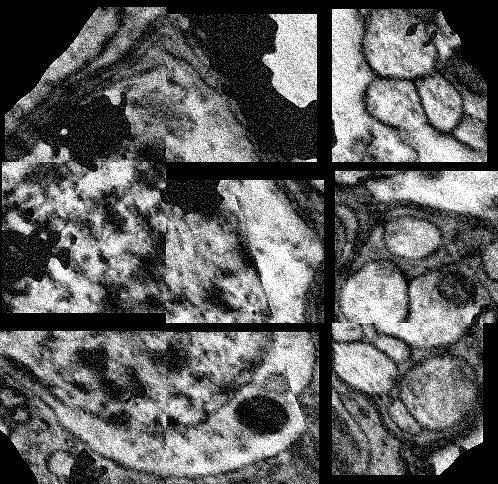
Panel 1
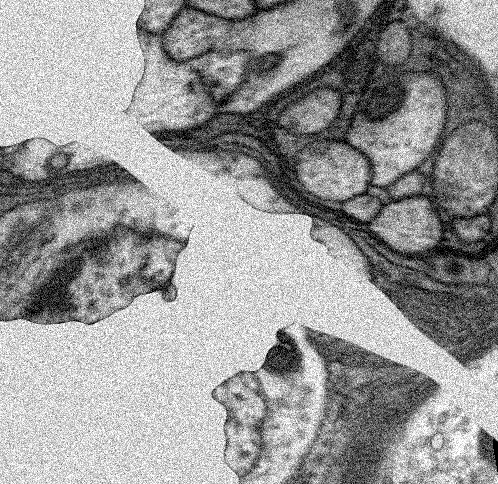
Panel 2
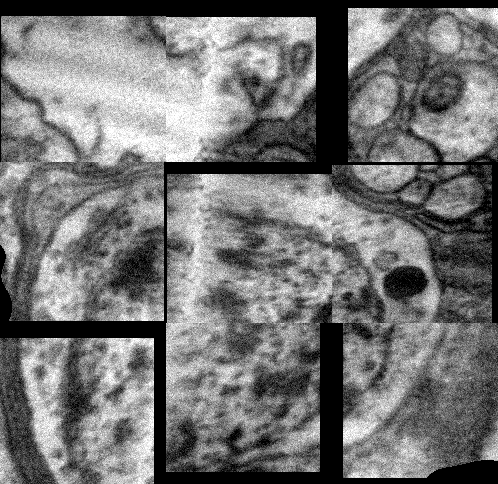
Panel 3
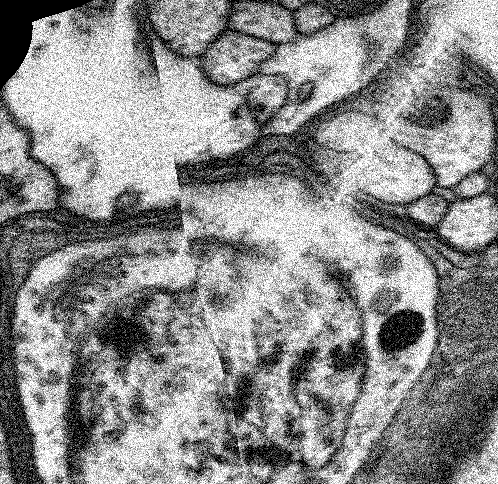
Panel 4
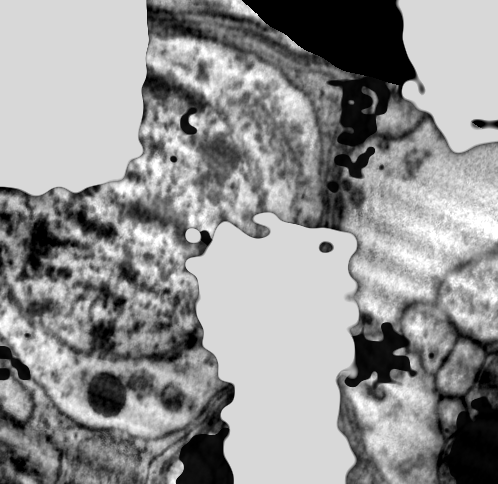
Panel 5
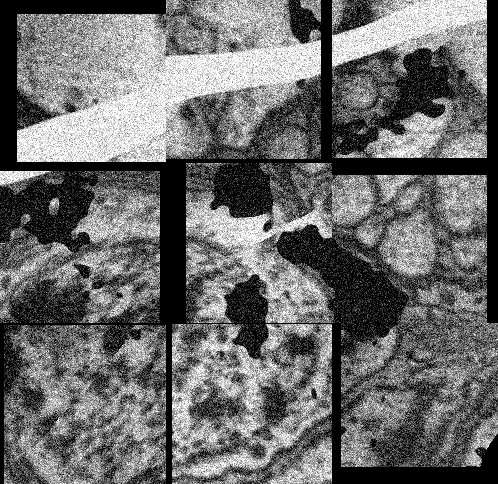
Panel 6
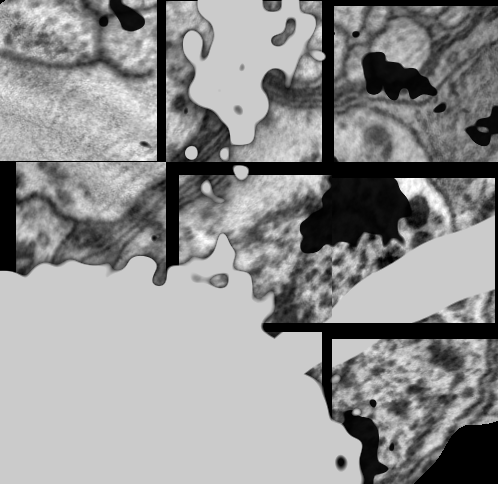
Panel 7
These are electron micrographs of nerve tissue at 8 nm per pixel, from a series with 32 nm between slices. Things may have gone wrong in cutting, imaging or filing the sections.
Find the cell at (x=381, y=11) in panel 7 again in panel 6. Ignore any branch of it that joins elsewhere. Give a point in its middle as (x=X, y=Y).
(x=413, y=195)

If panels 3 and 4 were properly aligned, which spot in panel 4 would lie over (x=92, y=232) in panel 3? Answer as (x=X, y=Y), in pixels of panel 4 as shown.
(x=74, y=276)

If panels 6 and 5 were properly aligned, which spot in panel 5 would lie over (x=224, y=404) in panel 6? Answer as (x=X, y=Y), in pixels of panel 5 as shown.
(x=42, y=254)

